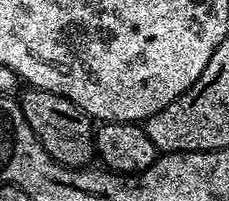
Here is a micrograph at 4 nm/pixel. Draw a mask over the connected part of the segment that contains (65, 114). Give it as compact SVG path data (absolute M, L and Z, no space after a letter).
M41 87L25 90L24 96L19 96L18 102L22 109L22 117L34 129L38 141L46 149L51 159L55 159L64 167L84 169L94 159L94 123L84 110L74 105L66 97L58 93L43 91Z

